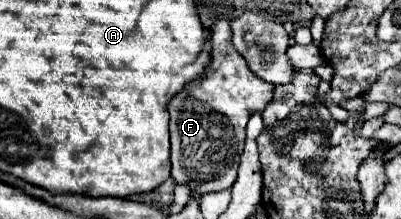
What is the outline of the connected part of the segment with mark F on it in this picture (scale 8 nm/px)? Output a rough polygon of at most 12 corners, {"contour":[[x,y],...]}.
{"contour":[[226,20],[212,64],[170,100],[172,180],[232,188],[254,112],[248,74]]}

